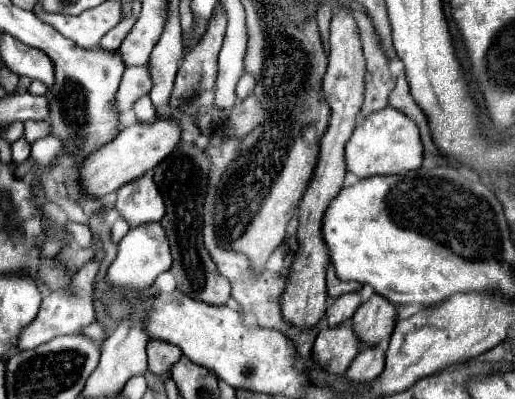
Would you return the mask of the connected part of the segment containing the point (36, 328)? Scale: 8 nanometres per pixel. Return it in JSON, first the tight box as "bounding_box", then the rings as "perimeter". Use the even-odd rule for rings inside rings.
{"bounding_box":[17,260,99,352],"perimeter":[[[91,260],[73,276],[73,292],[61,290],[61,292],[51,292],[51,294],[43,296],[37,318],[33,322],[29,322],[29,326],[25,326],[19,332],[19,338],[17,338],[17,350],[19,352],[31,350],[33,346],[41,346],[41,344],[45,344],[45,342],[49,342],[49,340],[53,340],[55,336],[61,336],[61,334],[77,334],[87,324],[95,322],[93,280],[95,280],[97,270],[99,270],[99,262]]]}

